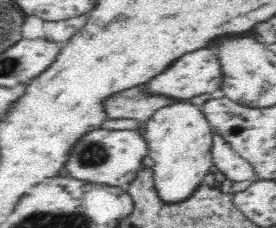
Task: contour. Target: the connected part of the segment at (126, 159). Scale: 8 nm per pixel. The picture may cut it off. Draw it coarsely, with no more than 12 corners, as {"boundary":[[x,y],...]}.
{"boundary":[[96,129],[64,168],[79,181],[126,188],[148,145],[131,130]]}

